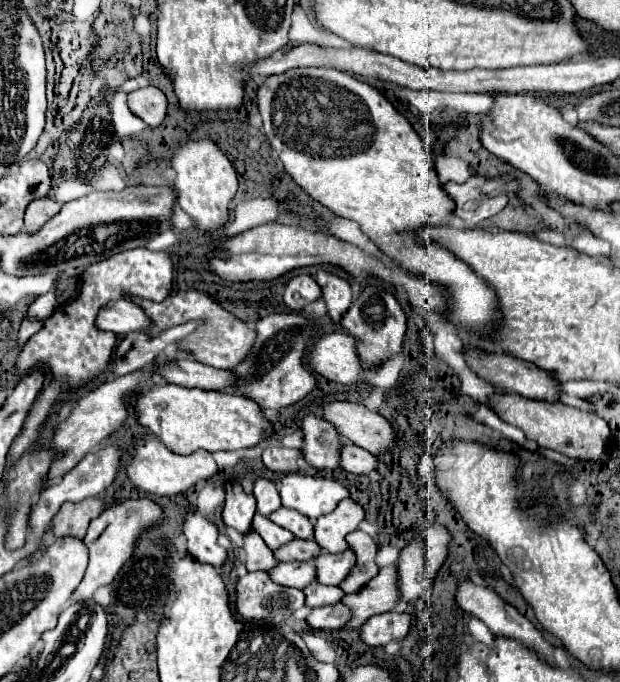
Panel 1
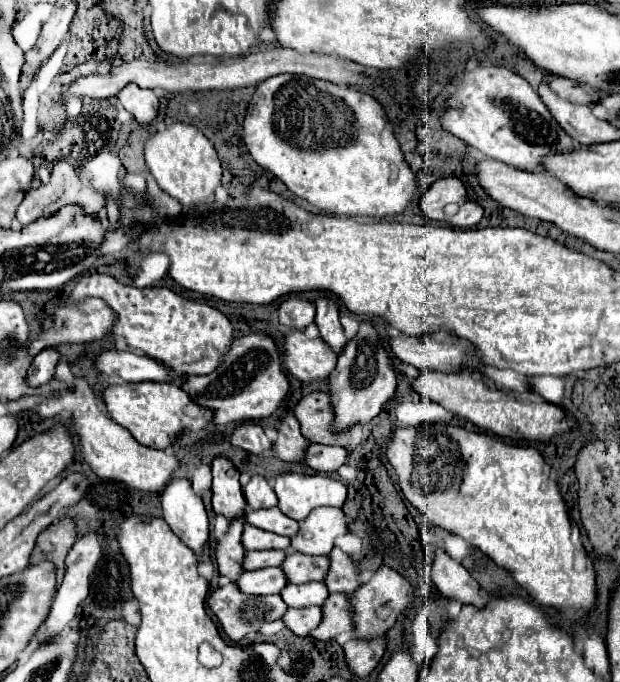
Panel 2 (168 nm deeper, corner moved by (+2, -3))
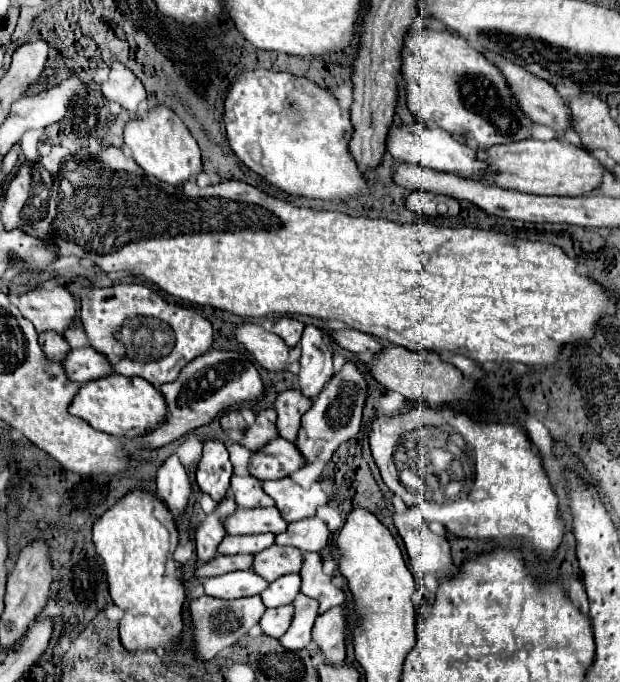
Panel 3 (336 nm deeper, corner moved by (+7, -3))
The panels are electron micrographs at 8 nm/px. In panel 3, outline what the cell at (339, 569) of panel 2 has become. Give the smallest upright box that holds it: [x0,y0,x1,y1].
[299,553,345,615]

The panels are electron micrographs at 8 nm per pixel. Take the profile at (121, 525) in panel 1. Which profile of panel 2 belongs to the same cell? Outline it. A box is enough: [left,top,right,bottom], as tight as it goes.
[36,533,102,643]

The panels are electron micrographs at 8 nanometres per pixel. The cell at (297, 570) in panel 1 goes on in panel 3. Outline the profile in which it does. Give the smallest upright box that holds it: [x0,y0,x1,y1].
[203,571,269,599]

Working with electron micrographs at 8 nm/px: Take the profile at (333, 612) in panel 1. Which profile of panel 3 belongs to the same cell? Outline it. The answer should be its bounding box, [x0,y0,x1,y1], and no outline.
[259,605,293,639]

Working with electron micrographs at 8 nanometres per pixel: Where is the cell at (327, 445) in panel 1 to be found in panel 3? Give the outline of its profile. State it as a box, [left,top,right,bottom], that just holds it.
[239,409,277,451]

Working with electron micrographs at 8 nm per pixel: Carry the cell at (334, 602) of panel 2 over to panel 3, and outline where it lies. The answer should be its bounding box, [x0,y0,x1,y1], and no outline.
[279,593,317,651]

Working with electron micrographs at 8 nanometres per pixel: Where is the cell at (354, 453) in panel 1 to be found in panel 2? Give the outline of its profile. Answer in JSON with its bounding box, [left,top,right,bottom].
[306,445,348,473]

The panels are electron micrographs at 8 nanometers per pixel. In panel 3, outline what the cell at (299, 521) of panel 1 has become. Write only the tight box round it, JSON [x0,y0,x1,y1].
[225,507,287,535]

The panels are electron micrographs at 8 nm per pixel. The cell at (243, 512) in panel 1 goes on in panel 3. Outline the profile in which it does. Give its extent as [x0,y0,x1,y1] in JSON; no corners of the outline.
[197,439,233,503]

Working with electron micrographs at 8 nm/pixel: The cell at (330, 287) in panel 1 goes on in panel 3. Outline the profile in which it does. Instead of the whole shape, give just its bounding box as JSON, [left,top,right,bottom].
[299,325,333,399]

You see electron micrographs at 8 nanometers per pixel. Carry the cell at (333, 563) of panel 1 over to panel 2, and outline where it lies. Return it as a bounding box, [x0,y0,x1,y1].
[282,551,330,583]

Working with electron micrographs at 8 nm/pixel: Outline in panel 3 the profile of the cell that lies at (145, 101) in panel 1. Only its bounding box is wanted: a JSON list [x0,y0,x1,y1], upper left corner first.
[101,61,145,113]

